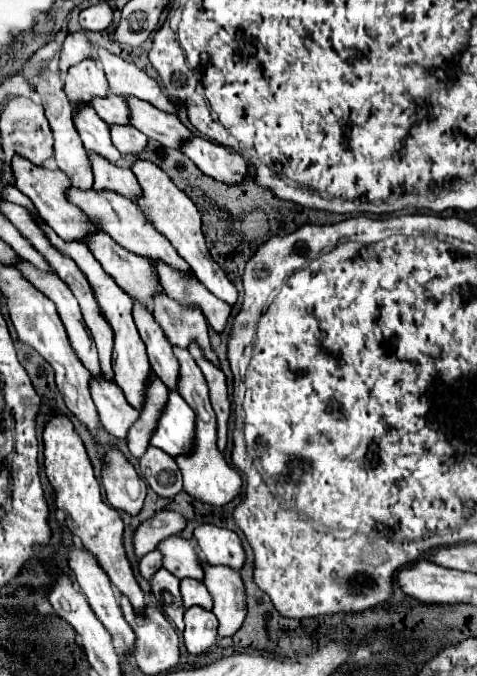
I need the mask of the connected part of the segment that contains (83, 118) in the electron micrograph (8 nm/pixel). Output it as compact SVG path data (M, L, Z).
M73 105L73 123L85 149L97 151L111 161L117 161L121 157L121 153L117 153L117 149L113 149L113 143L109 141L109 125L97 117L91 105Z

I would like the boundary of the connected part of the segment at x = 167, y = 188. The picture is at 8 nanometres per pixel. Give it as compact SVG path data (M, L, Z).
M133 157L131 163L131 171L135 173L139 185L141 185L141 195L135 199L139 209L145 213L145 217L151 221L151 225L163 233L171 245L177 249L177 253L189 263L189 267L193 269L193 273L199 277L199 281L217 297L225 299L229 305L235 305L237 301L237 289L235 285L227 279L227 275L223 273L223 269L211 259L207 245L205 245L205 237L201 231L201 215L197 211L197 207L193 205L193 201L175 187L175 183L169 179L167 173L163 173L155 163Z

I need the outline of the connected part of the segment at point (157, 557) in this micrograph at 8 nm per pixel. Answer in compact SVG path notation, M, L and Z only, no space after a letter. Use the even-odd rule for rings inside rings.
M159 551L147 553L139 559L139 573L143 579L149 579L159 567L161 567L161 553Z

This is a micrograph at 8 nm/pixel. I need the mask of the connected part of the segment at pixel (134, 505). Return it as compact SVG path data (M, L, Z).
M105 447L103 453L101 483L107 493L109 503L129 515L137 515L143 507L147 485L139 477L137 469L127 461L127 457L115 447Z

